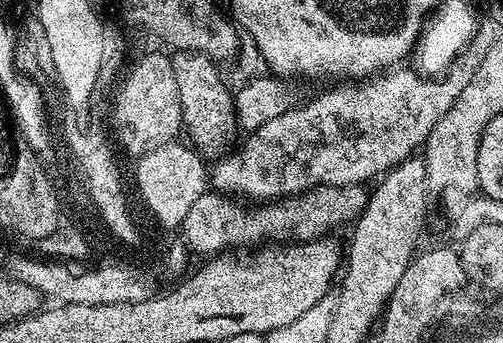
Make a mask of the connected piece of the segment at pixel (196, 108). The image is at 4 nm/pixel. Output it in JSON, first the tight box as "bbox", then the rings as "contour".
{"bbox":[171,51,238,163],"contour":[[[177,51],[171,57],[175,87],[179,87],[179,103],[181,104],[181,123],[184,132],[189,132],[188,140],[193,149],[206,162],[216,163],[229,156],[231,150],[238,144],[237,107],[234,94],[229,93],[221,73],[216,69],[214,58],[202,53],[186,53]]]}

